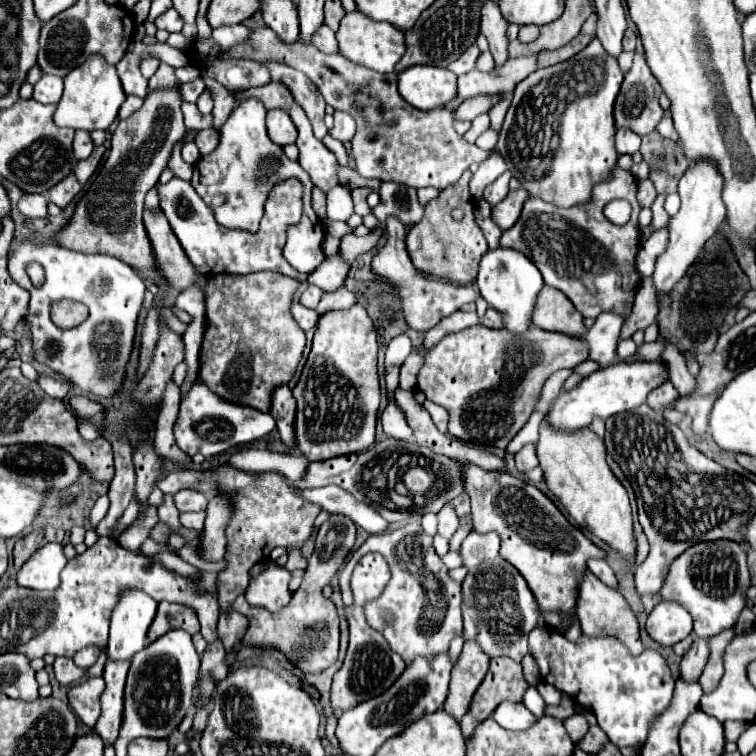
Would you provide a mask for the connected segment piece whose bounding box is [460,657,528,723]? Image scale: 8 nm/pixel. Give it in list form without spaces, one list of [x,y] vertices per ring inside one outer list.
[[[510,657],[492,659],[484,681],[480,683],[478,691],[472,697],[470,709],[460,723],[484,721],[506,699],[520,703],[526,689],[528,689],[526,685],[528,683],[524,679],[520,663],[512,661]]]

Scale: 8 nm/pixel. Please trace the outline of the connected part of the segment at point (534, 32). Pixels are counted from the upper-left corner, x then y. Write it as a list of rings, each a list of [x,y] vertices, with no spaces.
[[[524,25],[524,27],[520,27],[518,39],[522,43],[530,43],[530,41],[536,41],[538,35],[540,35],[540,27],[538,25]]]

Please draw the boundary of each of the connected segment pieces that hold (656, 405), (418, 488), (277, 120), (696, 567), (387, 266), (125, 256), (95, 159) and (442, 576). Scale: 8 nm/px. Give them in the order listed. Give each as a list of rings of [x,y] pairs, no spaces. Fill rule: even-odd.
[[[664,381],[660,387],[656,387],[654,391],[650,391],[648,395],[648,405],[656,411],[664,411],[668,407],[674,405],[674,401],[678,399],[676,387],[670,381]]]
[[[384,439],[362,453],[350,453],[344,457],[332,457],[328,461],[308,463],[306,475],[300,481],[288,481],[288,485],[304,487],[324,487],[338,485],[352,493],[358,501],[364,501],[376,513],[380,513],[390,523],[408,523],[426,511],[440,511],[446,501],[458,497],[464,487],[460,479],[460,465],[456,459],[432,453],[414,441],[404,439]]]
[[[282,109],[268,111],[266,127],[268,127],[268,135],[272,137],[272,141],[276,145],[288,145],[288,143],[296,141],[296,127],[294,127],[292,119],[288,117],[288,113],[284,113]]]
[[[714,541],[686,549],[670,565],[670,573],[660,595],[662,599],[684,605],[694,619],[694,635],[710,639],[736,625],[742,609],[746,607],[746,591],[750,585],[746,551],[734,541]]]
[[[388,217],[386,221],[386,233],[388,233],[388,243],[380,249],[380,253],[374,257],[372,261],[372,269],[378,275],[384,275],[392,281],[394,289],[398,291],[398,295],[402,297],[402,317],[406,319],[406,323],[410,327],[414,327],[416,331],[428,331],[432,329],[440,319],[448,317],[450,313],[458,311],[458,307],[462,303],[470,303],[478,297],[478,293],[470,287],[470,285],[454,285],[450,281],[444,279],[426,279],[422,275],[418,275],[418,271],[414,269],[406,245],[404,245],[404,235],[406,229],[404,225],[400,225],[400,221],[396,221],[396,217]]]
[[[182,83],[168,89],[152,89],[144,99],[144,105],[134,115],[118,123],[112,135],[112,149],[102,171],[76,205],[72,221],[58,235],[58,243],[62,247],[84,253],[114,255],[128,265],[142,269],[158,287],[166,287],[166,283],[154,267],[152,247],[142,223],[142,205],[144,195],[158,185],[158,177],[168,165],[174,145],[184,137],[180,85]]]
[[[96,147],[88,159],[78,161],[78,163],[74,165],[74,175],[76,175],[76,179],[80,181],[80,185],[86,185],[86,181],[92,177],[92,173],[96,171],[96,167],[98,167],[102,155],[104,155],[104,147]]]
[[[420,523],[406,525],[392,533],[376,535],[370,549],[382,551],[390,563],[392,579],[382,595],[364,605],[366,621],[372,629],[382,633],[390,647],[410,663],[416,655],[434,655],[448,649],[454,635],[462,633],[462,585],[448,575],[448,567],[436,555],[432,537],[424,533]],[[382,611],[394,615],[394,623],[386,625],[380,619]]]

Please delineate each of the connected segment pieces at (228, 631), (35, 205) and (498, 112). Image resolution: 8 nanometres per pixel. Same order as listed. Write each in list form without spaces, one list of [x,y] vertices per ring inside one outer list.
[[[230,611],[228,615],[220,613],[218,637],[224,643],[224,649],[228,653],[232,653],[232,647],[236,647],[238,639],[242,639],[242,635],[246,633],[246,627],[248,627],[248,619],[238,611]]]
[[[22,195],[18,209],[26,217],[46,217],[48,215],[48,199],[44,195]]]
[[[510,97],[500,99],[500,101],[498,101],[498,103],[494,103],[494,105],[492,105],[492,109],[488,111],[490,121],[492,121],[492,123],[490,123],[490,129],[492,129],[492,131],[496,131],[496,133],[500,131],[500,125],[502,125],[502,121],[504,121],[504,113],[508,111],[508,99],[510,99]]]

